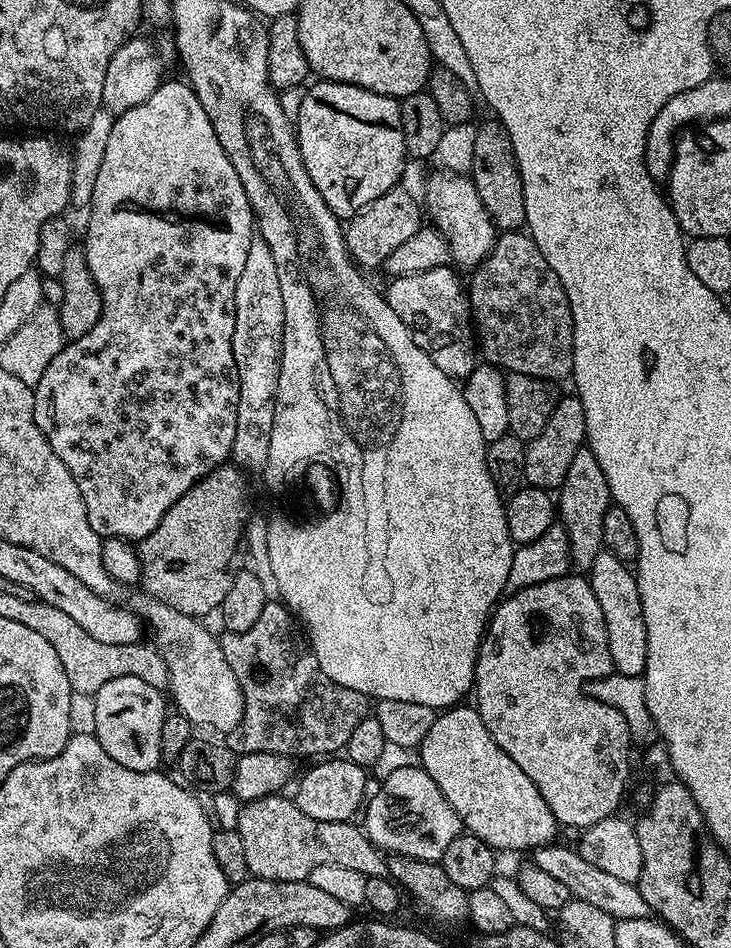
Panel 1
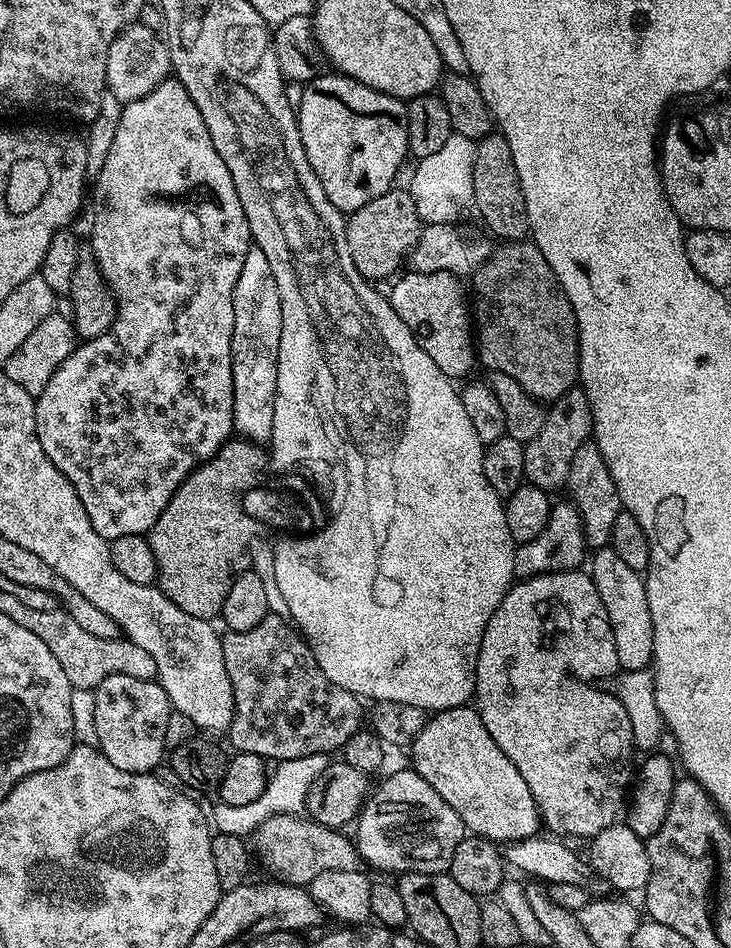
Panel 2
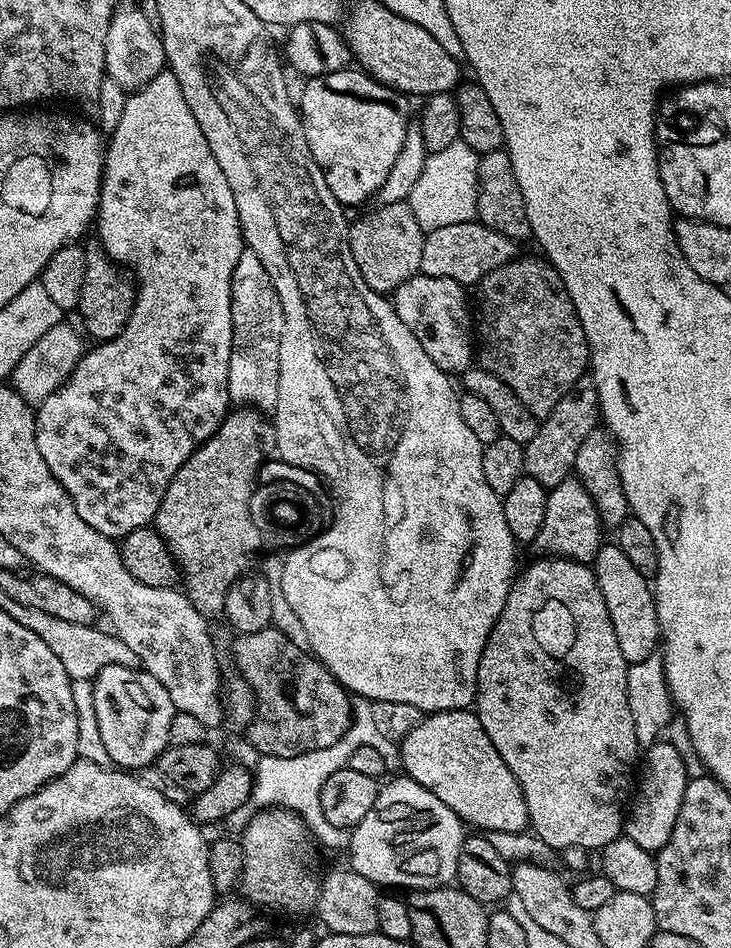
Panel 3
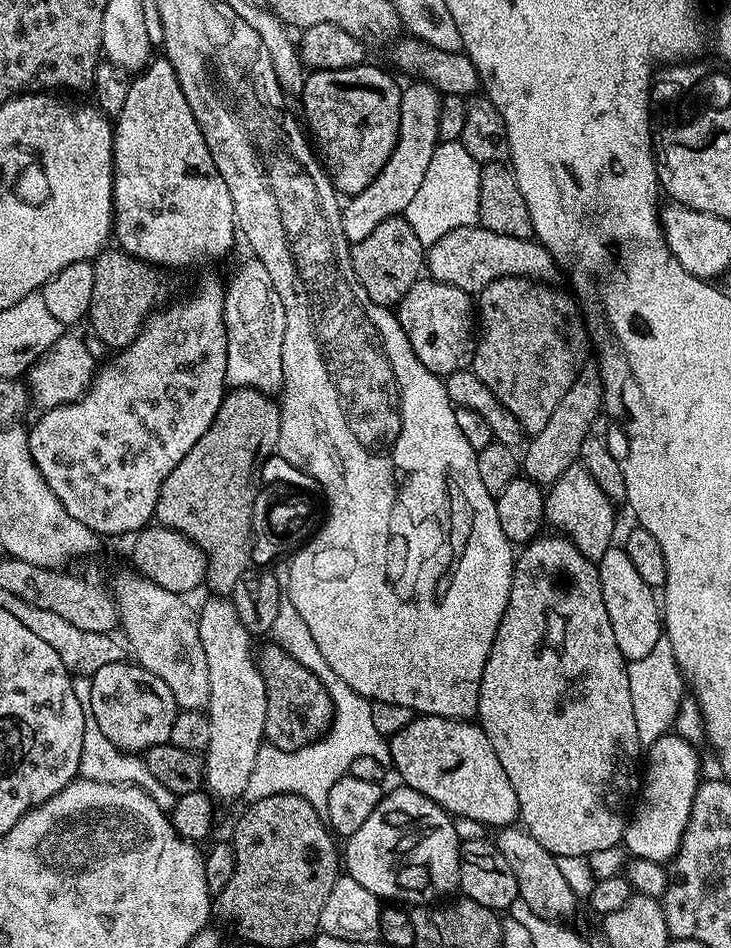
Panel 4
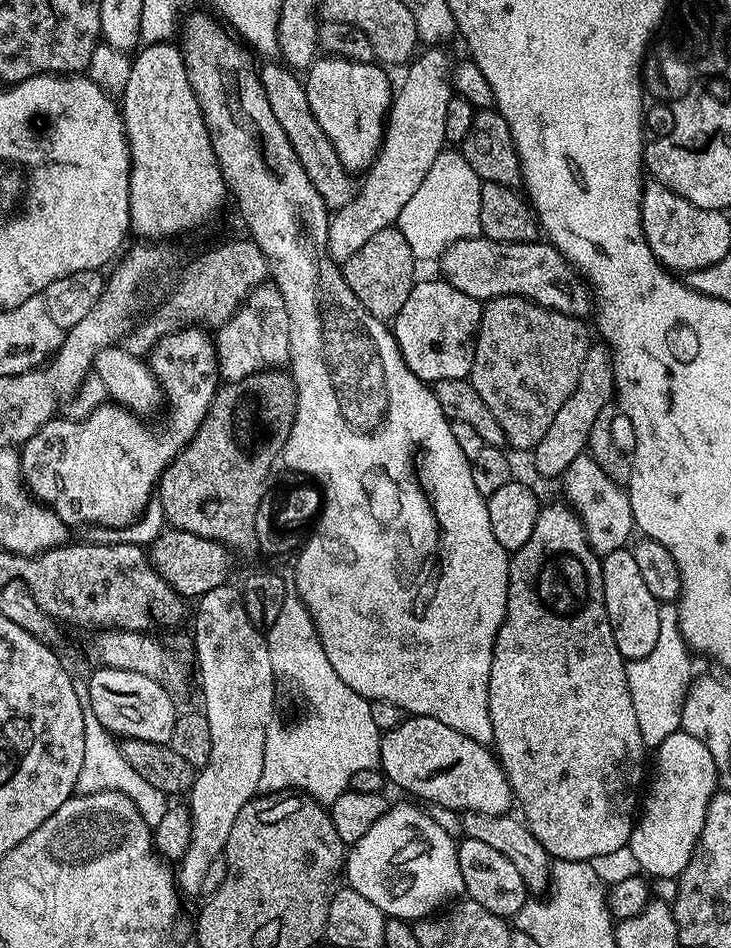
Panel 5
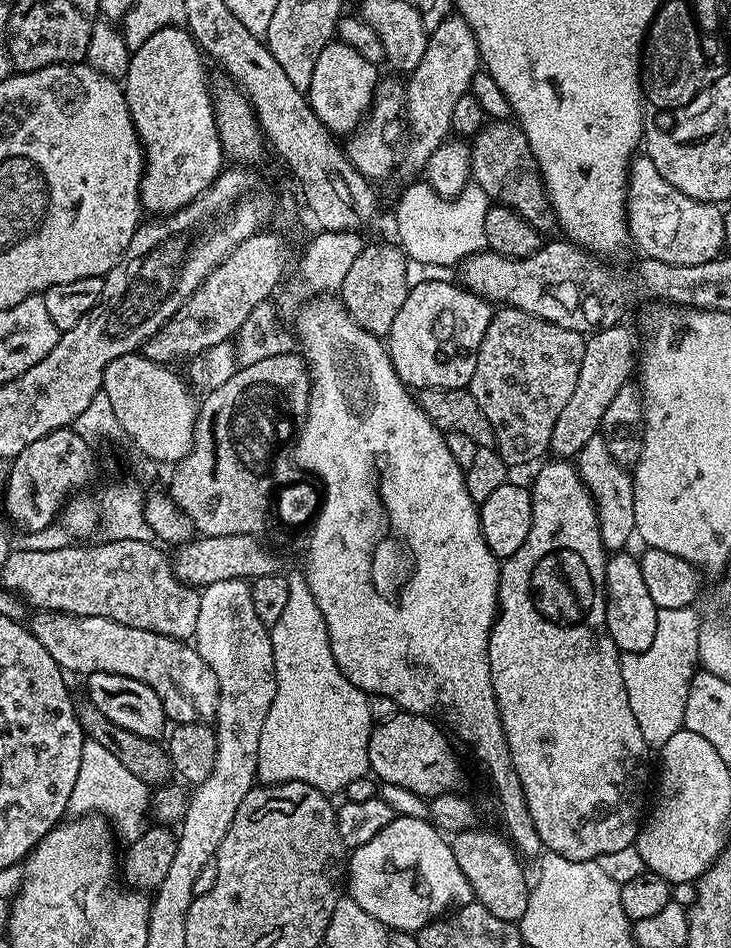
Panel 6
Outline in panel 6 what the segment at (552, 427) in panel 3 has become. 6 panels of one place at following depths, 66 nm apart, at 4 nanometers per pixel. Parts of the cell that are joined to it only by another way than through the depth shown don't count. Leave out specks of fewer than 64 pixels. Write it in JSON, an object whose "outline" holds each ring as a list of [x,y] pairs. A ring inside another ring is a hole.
{"outline":[[[623,323],[614,324],[606,328],[601,328],[589,335],[584,341],[584,353],[582,354],[582,366],[578,366],[578,382],[574,386],[574,394],[570,394],[570,399],[566,401],[566,407],[562,409],[562,414],[558,414],[558,422],[554,422],[554,434],[550,434],[550,446],[548,452],[556,458],[575,458],[600,432],[600,421],[604,419],[606,410],[610,406],[614,394],[622,390],[624,384],[629,383],[634,376],[634,367],[638,362],[638,349],[642,340],[639,335],[635,336],[630,329],[624,328]]]}

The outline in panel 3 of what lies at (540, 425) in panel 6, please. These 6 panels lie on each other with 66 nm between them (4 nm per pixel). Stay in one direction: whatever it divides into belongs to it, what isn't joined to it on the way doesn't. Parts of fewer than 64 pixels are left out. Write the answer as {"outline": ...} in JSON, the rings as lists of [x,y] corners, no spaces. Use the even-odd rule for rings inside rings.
{"outline":[[[520,254],[517,255],[516,259],[498,266],[498,270],[490,270],[490,274],[483,276],[479,284],[475,285],[476,300],[474,296],[474,308],[475,311],[476,308],[480,311],[480,320],[478,316],[479,367],[490,370],[490,374],[494,374],[502,382],[506,382],[506,386],[510,386],[514,390],[514,394],[522,402],[522,406],[526,406],[526,410],[530,410],[538,418],[543,418],[550,414],[550,410],[554,410],[554,406],[560,401],[562,394],[566,394],[566,390],[570,390],[570,386],[574,386],[574,382],[578,382],[578,378],[582,378],[589,371],[589,366],[586,334],[582,330],[582,322],[578,322],[578,314],[574,310],[574,302],[570,302],[570,294],[562,282],[558,270],[554,270],[547,260],[539,255],[536,256]]]}

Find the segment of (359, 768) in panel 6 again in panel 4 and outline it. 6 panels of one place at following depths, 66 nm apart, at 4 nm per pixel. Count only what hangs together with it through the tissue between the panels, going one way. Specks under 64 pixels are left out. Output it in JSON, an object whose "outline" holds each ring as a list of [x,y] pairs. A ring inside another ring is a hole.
{"outline":[[[287,602],[278,606],[278,614],[274,617],[274,626],[270,633],[271,643],[279,646],[295,664],[301,664],[307,672],[311,672],[320,681],[325,692],[333,702],[332,724],[323,736],[295,748],[292,752],[278,750],[270,743],[265,743],[258,750],[258,758],[254,758],[254,770],[250,774],[250,782],[246,782],[243,794],[245,801],[251,802],[270,798],[274,794],[294,794],[301,796],[317,810],[326,806],[326,798],[330,786],[338,782],[338,778],[348,775],[350,762],[354,758],[369,756],[378,758],[385,766],[391,765],[392,755],[388,752],[389,741],[382,734],[378,734],[374,721],[370,715],[372,705],[366,696],[359,696],[322,658],[322,650],[314,643],[306,622],[302,622],[298,610]]]}

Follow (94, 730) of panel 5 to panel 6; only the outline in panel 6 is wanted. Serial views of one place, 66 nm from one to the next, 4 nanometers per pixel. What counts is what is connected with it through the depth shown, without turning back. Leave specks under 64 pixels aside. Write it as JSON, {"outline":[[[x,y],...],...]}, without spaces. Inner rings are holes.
{"outline":[[[85,739],[82,746],[82,766],[78,766],[78,778],[74,781],[74,794],[70,794],[68,812],[73,817],[99,814],[117,827],[125,841],[137,840],[146,827],[144,815],[150,812],[150,788],[142,779],[126,770],[99,742]]]}

